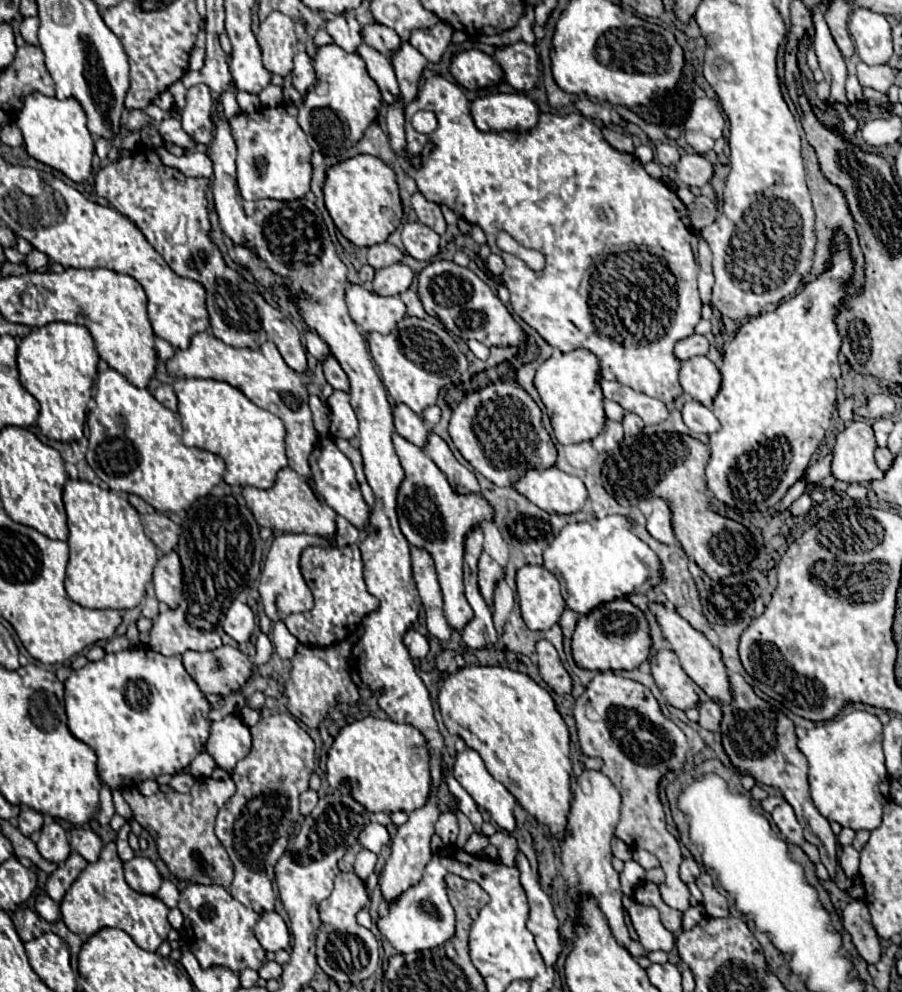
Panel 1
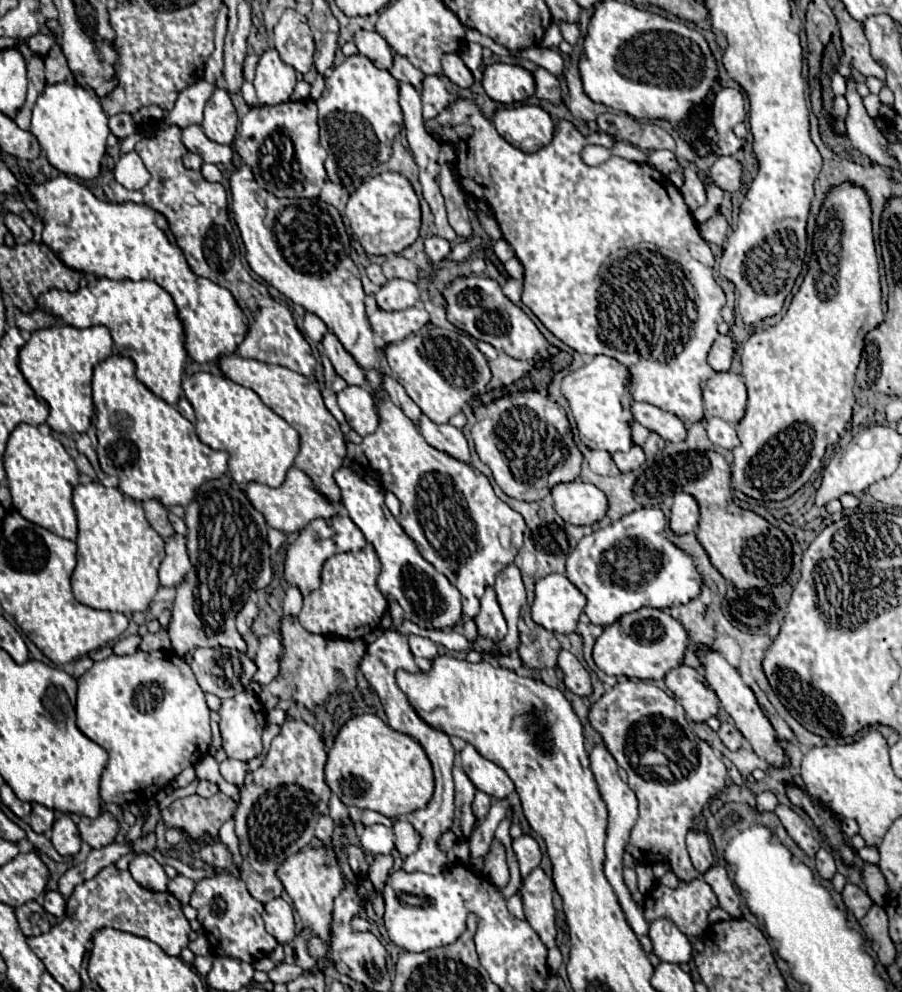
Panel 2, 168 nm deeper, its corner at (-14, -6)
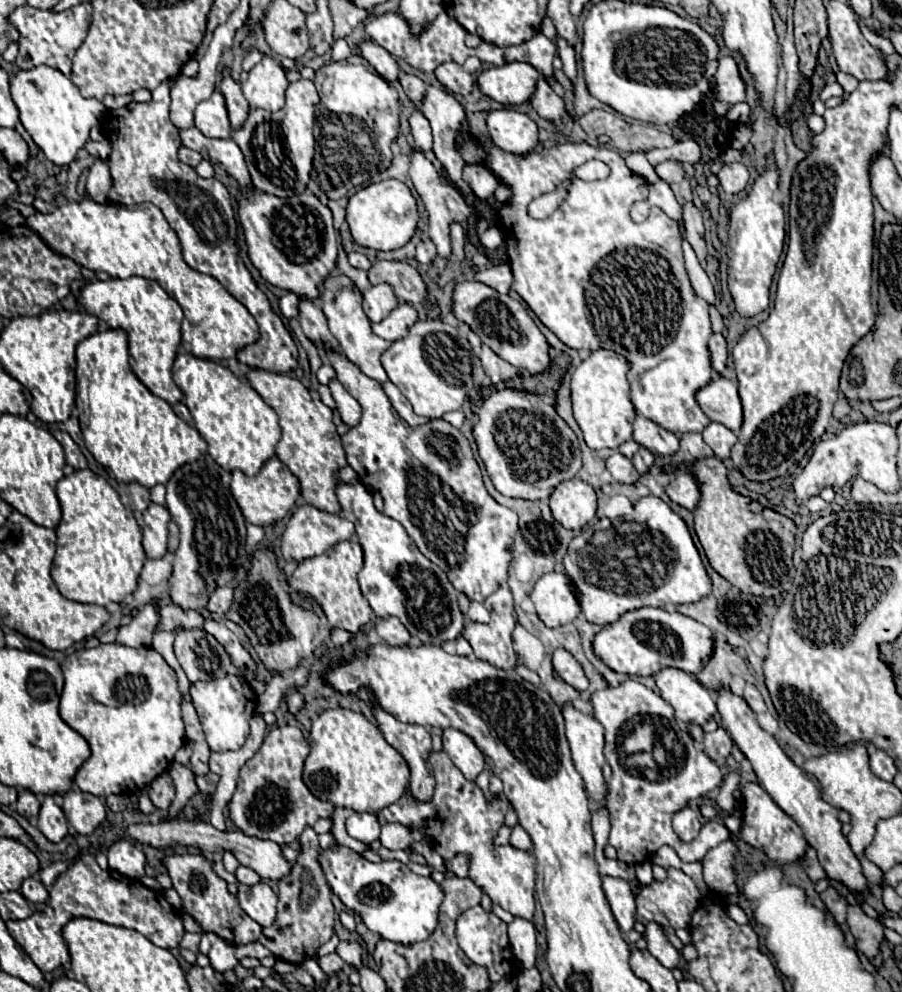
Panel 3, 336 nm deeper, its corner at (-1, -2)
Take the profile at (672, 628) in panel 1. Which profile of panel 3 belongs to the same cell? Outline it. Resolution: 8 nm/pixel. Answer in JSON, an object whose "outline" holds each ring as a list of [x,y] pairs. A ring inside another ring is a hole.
{"outline":[[[720,689],[716,697],[716,705],[722,717],[724,729],[730,733],[732,741],[740,747],[740,751],[752,763],[752,769],[760,785],[764,785],[764,789],[770,793],[776,805],[802,827],[804,837],[810,843],[810,847],[816,849],[820,865],[824,867],[826,875],[844,883],[852,893],[860,893],[860,895],[870,893],[870,885],[862,873],[860,859],[852,853],[846,837],[840,833],[842,823],[838,821],[838,809],[822,799],[822,789],[818,779],[802,771],[798,765],[794,765],[794,761],[782,751],[778,741],[758,725],[754,711],[748,707],[744,699],[736,697],[732,691]]]}

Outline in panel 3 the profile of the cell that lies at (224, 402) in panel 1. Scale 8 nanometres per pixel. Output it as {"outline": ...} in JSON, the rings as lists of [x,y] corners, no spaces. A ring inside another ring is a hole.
{"outline":[[[178,353],[172,367],[174,383],[184,391],[184,403],[194,417],[198,433],[208,443],[208,453],[226,471],[240,469],[256,475],[260,467],[274,455],[280,439],[278,415],[264,399],[228,367],[192,353]]]}

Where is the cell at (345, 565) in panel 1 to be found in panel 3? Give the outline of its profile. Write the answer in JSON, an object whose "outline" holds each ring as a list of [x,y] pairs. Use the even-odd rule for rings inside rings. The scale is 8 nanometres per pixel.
{"outline":[[[354,537],[354,541],[342,541],[334,547],[330,547],[328,551],[324,551],[322,555],[300,561],[300,565],[296,567],[296,571],[288,583],[292,589],[310,595],[320,603],[334,629],[344,629],[344,631],[356,633],[360,627],[370,623],[372,615],[374,615],[370,609],[370,603],[364,599],[364,595],[358,587],[356,577],[358,577],[360,569],[362,569],[362,547]]]}

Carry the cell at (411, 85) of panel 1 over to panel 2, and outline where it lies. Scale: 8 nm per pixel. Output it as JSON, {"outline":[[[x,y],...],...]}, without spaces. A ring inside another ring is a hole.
{"outline":[[[425,75],[421,85],[421,101],[423,101],[423,117],[431,119],[439,111],[451,103],[451,95],[447,93],[439,75]]]}

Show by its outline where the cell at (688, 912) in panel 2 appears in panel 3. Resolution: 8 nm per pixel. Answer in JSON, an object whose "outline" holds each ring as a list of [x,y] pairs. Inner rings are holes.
{"outline":[[[670,867],[666,881],[654,881],[652,885],[642,887],[640,895],[636,897],[636,909],[638,909],[636,919],[642,921],[644,925],[654,921],[658,925],[672,927],[672,929],[688,927],[690,917],[698,907],[698,901],[700,901],[700,893],[698,893],[698,887],[694,885],[694,881],[682,869]]]}

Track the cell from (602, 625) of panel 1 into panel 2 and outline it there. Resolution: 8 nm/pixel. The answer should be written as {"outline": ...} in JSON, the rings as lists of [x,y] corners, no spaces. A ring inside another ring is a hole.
{"outline":[[[641,607],[623,615],[613,625],[607,625],[593,647],[593,659],[607,675],[625,675],[629,679],[663,679],[665,673],[683,661],[687,631],[679,621],[661,609]]]}

